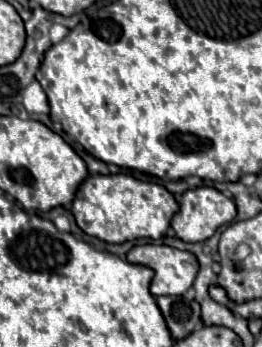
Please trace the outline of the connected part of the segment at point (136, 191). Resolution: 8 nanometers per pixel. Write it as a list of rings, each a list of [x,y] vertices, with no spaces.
[[[92,174],[80,184],[76,198],[72,202],[72,214],[74,214],[78,228],[82,232],[86,232],[88,236],[100,238],[110,244],[122,244],[122,242],[140,240],[140,238],[154,238],[154,240],[162,238],[166,234],[166,230],[170,228],[172,216],[176,212],[178,212],[178,202],[164,186],[158,186],[152,182],[140,182],[128,174],[108,174],[108,176]]]

